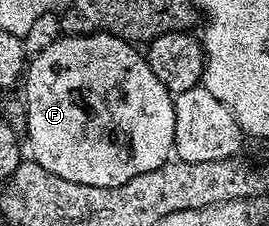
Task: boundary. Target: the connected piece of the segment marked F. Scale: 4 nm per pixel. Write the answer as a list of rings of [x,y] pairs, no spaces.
[[[68,34],[61,36],[53,44],[49,44],[49,48],[45,48],[41,53],[34,55],[28,61],[25,67],[25,77],[22,79],[21,87],[23,86],[23,102],[27,105],[27,140],[25,136],[25,146],[31,149],[30,157],[34,159],[41,167],[47,168],[49,172],[53,172],[56,176],[61,176],[64,180],[77,181],[79,184],[85,185],[101,185],[101,186],[115,186],[124,185],[126,181],[133,179],[133,176],[140,176],[143,172],[150,172],[153,169],[161,166],[164,162],[172,157],[175,148],[175,99],[172,94],[165,88],[165,84],[161,84],[161,80],[157,80],[157,76],[153,76],[153,68],[149,68],[146,57],[142,53],[139,54],[134,45],[126,42],[124,38],[118,38],[112,34]]]

